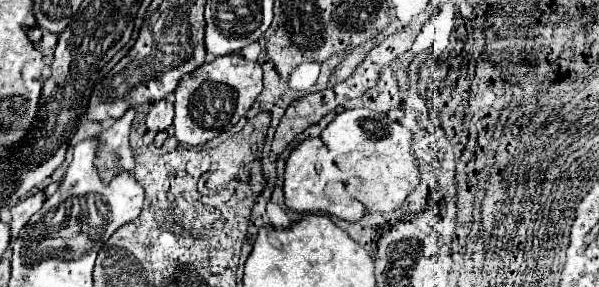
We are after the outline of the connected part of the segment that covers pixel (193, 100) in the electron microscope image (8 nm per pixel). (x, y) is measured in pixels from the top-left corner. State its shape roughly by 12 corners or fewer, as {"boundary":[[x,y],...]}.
{"boundary":[[231,53],[181,77],[175,137],[203,145],[261,93],[261,65]]}

